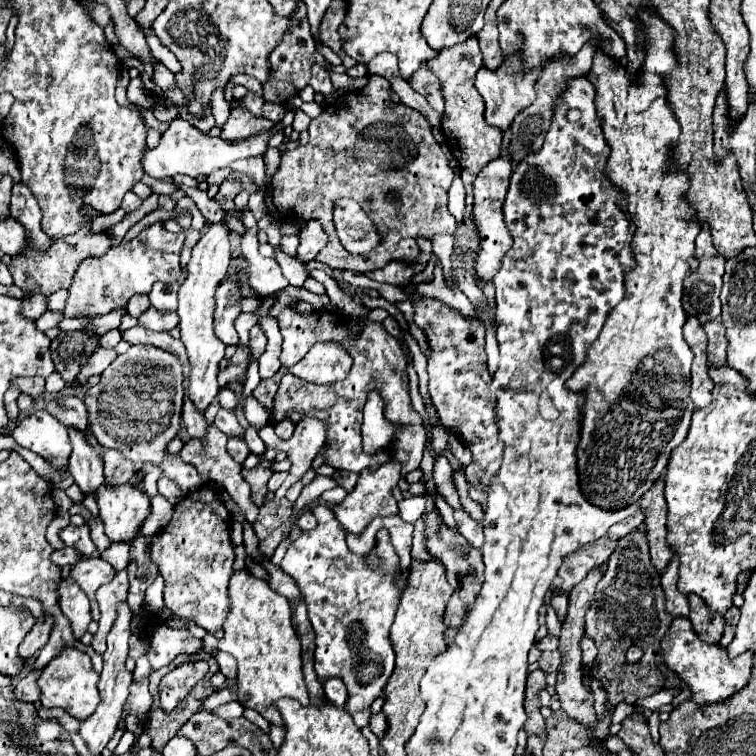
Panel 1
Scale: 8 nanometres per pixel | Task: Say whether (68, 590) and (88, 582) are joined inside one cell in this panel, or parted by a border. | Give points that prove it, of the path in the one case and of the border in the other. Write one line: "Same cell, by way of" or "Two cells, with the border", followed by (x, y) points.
Two cells, with the border (71, 575), (71, 578), (75, 580), (79, 588), (85, 592), (90, 600), (92, 620)

